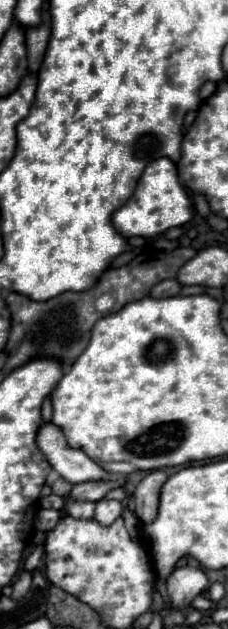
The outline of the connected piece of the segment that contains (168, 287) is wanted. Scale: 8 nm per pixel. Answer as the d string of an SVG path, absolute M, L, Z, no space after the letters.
M167 279L167 281L161 281L161 283L157 283L153 289L151 289L151 297L175 297L177 293L179 293L179 289L181 289L181 285L179 285L179 281L175 281L175 279Z

